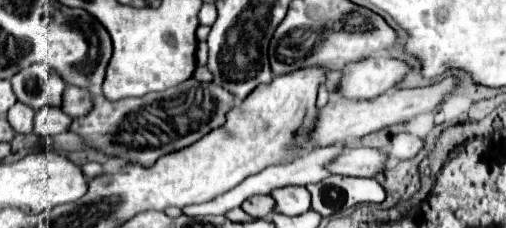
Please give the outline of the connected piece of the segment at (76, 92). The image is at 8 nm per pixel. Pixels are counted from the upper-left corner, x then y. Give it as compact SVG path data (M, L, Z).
M66 86L64 88L62 110L70 118L76 118L78 114L88 114L90 108L92 108L92 98L90 98L90 92L86 88L78 88L78 86Z

